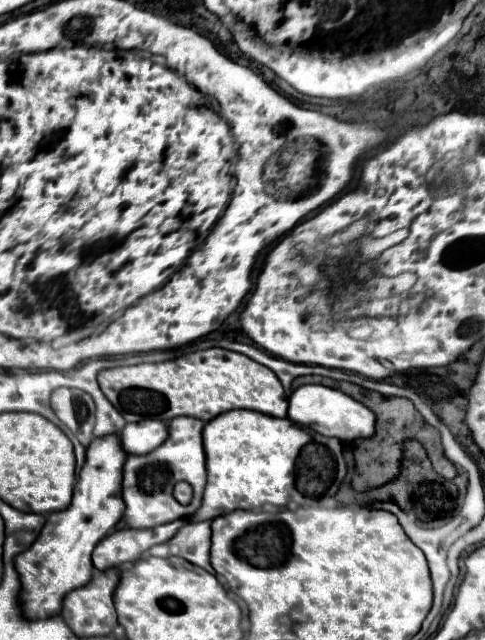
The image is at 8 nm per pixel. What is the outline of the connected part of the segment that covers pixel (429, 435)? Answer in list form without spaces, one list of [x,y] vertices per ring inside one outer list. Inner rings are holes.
[[[300,377],[300,379],[294,381],[294,389],[300,387],[300,385],[306,385],[306,383],[322,383],[322,385],[330,385],[334,389],[342,389],[346,395],[358,399],[360,403],[364,403],[368,409],[372,409],[376,413],[376,433],[374,433],[374,437],[364,439],[364,443],[362,441],[354,441],[352,443],[354,459],[356,459],[356,471],[354,471],[354,477],[352,477],[352,487],[356,491],[368,491],[368,489],[386,485],[394,477],[398,477],[398,461],[402,457],[402,443],[406,439],[416,439],[416,441],[420,441],[424,445],[424,449],[428,453],[428,459],[432,461],[432,467],[442,477],[446,477],[446,479],[454,479],[456,477],[454,465],[442,453],[438,431],[422,419],[422,415],[416,411],[416,407],[410,403],[410,399],[382,397],[380,393],[362,389],[360,385],[348,383],[348,381],[332,381],[330,377]],[[432,445],[434,445],[434,449],[432,449]]]

